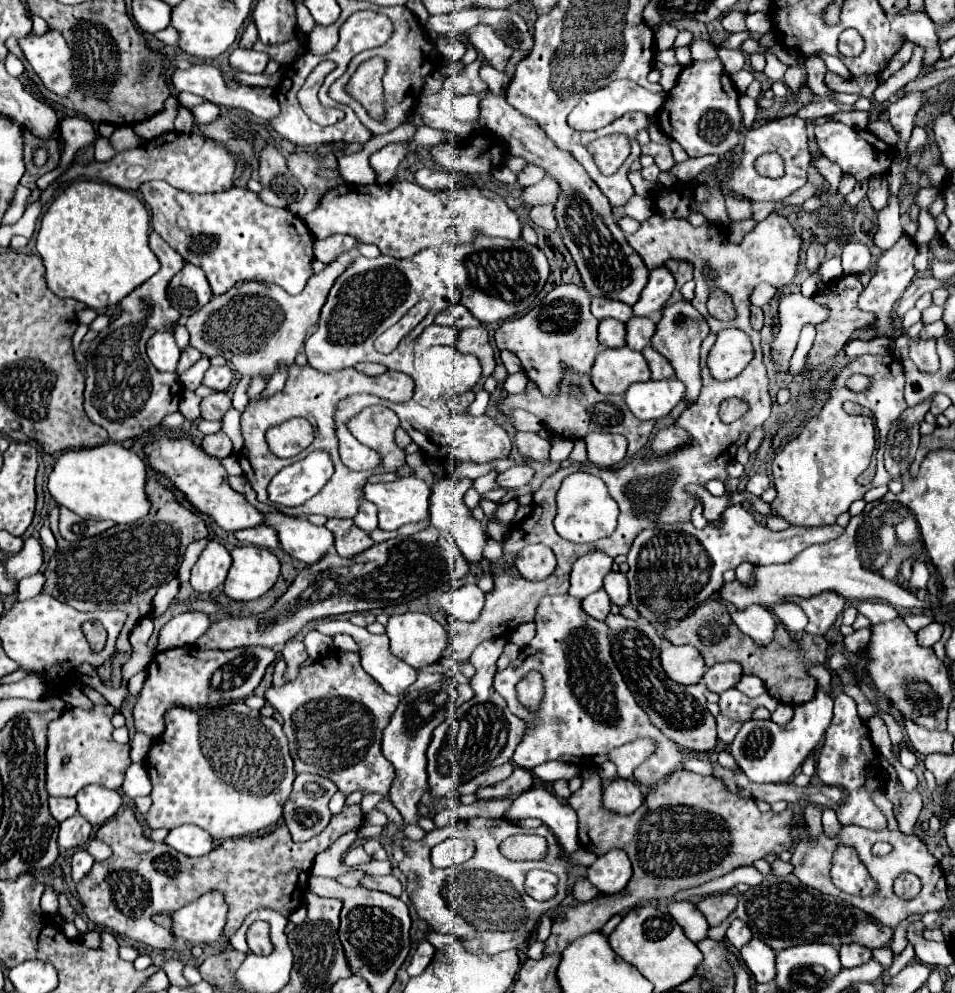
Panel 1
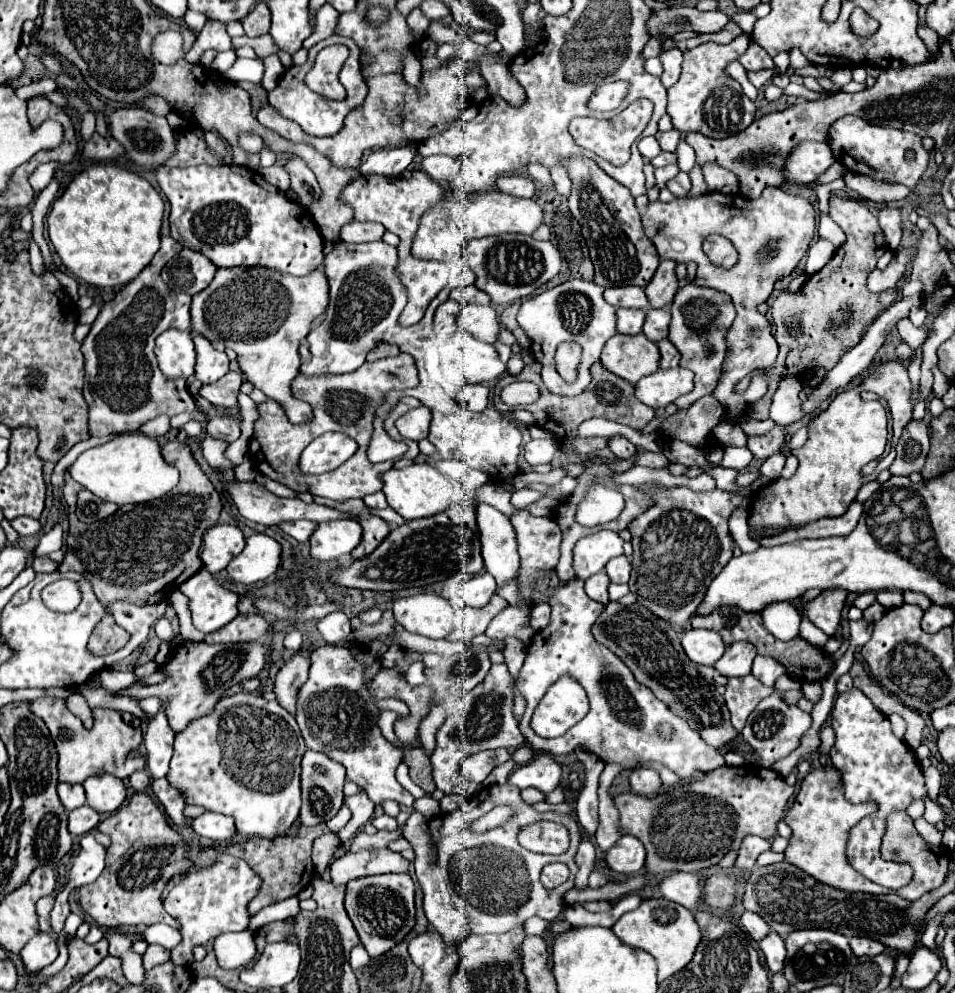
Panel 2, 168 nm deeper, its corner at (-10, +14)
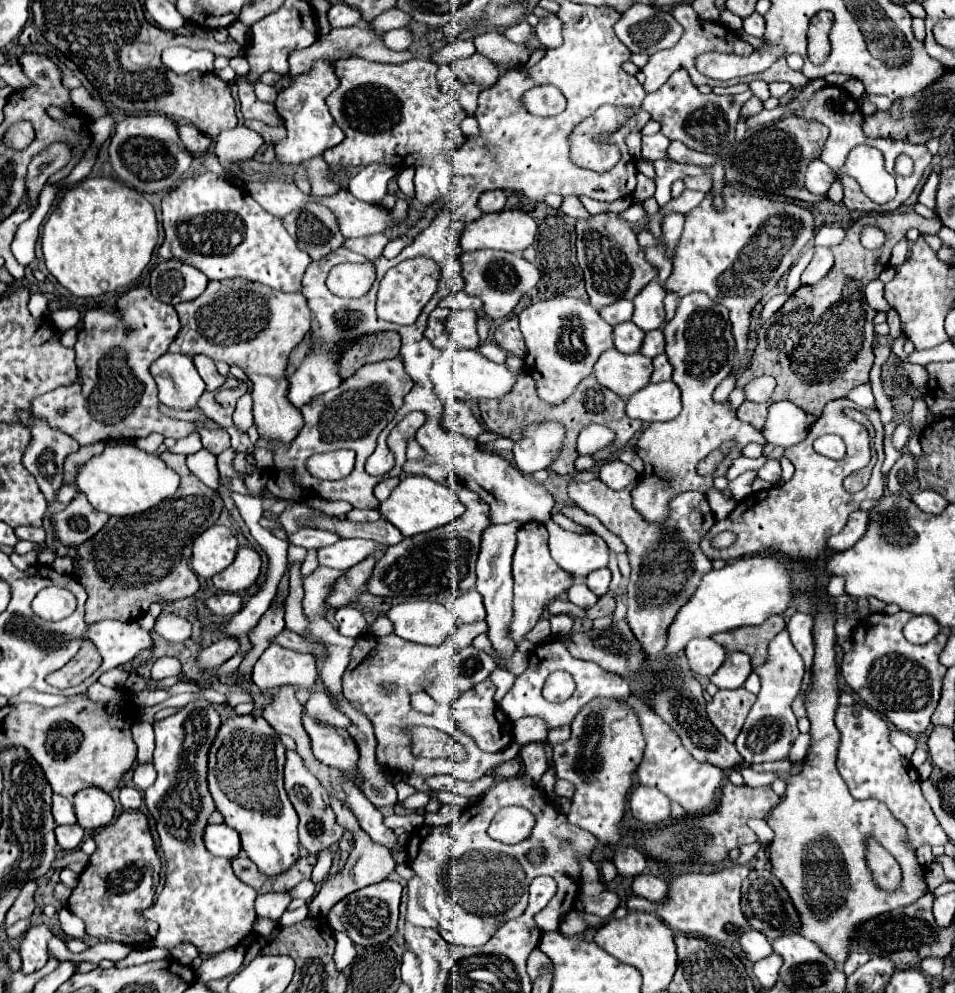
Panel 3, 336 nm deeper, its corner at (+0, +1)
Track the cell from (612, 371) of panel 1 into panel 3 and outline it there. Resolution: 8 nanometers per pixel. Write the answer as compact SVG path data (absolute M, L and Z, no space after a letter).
M616 349L604 351L594 365L596 379L622 399L628 399L646 387L650 383L652 371L652 359L644 357L642 353L624 355Z

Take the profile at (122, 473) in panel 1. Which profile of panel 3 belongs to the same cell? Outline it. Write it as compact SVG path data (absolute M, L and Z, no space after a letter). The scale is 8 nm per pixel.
M118 443L106 447L102 455L92 457L88 463L84 463L76 483L78 489L86 493L94 509L114 517L128 517L148 511L154 505L158 505L162 499L172 497L178 489L180 477L174 469L162 463L156 453L146 453L134 447L132 443Z

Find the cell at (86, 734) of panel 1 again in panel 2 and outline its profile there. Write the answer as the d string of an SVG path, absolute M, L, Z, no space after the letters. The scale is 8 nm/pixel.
M44 698L32 702L32 712L38 714L56 744L58 750L58 778L60 782L82 784L84 778L92 774L116 774L118 778L128 778L134 770L140 770L146 760L140 756L138 746L142 742L140 728L132 728L124 724L122 715L117 710L97 707L93 710L94 724L92 730L84 730L82 722L74 718L74 714L64 706L64 700L58 698Z

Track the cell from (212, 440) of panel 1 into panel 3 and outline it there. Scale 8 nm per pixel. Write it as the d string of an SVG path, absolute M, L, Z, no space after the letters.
M200 429L200 437L202 437L202 447L214 455L220 455L222 451L230 449L230 435L224 429Z

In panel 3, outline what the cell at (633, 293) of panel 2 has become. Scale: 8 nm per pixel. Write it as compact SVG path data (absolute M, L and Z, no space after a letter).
M620 299L620 301L616 301L616 303L612 303L612 305L604 307L604 309L600 309L598 313L604 317L606 323L610 323L610 325L618 325L618 323L628 321L628 319L632 317L632 311L634 311L632 301Z

